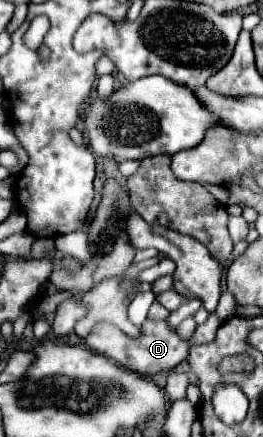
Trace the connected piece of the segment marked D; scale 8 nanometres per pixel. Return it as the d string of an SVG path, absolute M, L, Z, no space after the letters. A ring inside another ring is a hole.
M146 320L142 326L142 334L138 338L128 338L126 334L118 332L118 328L112 324L96 324L86 338L86 346L102 356L112 358L120 366L126 366L134 372L142 372L144 376L148 376L148 374L172 370L174 366L178 366L182 360L186 360L188 350L190 350L190 346L194 346L194 342L192 342L192 338L188 338L188 340L180 338L174 330L168 328L166 322Z

